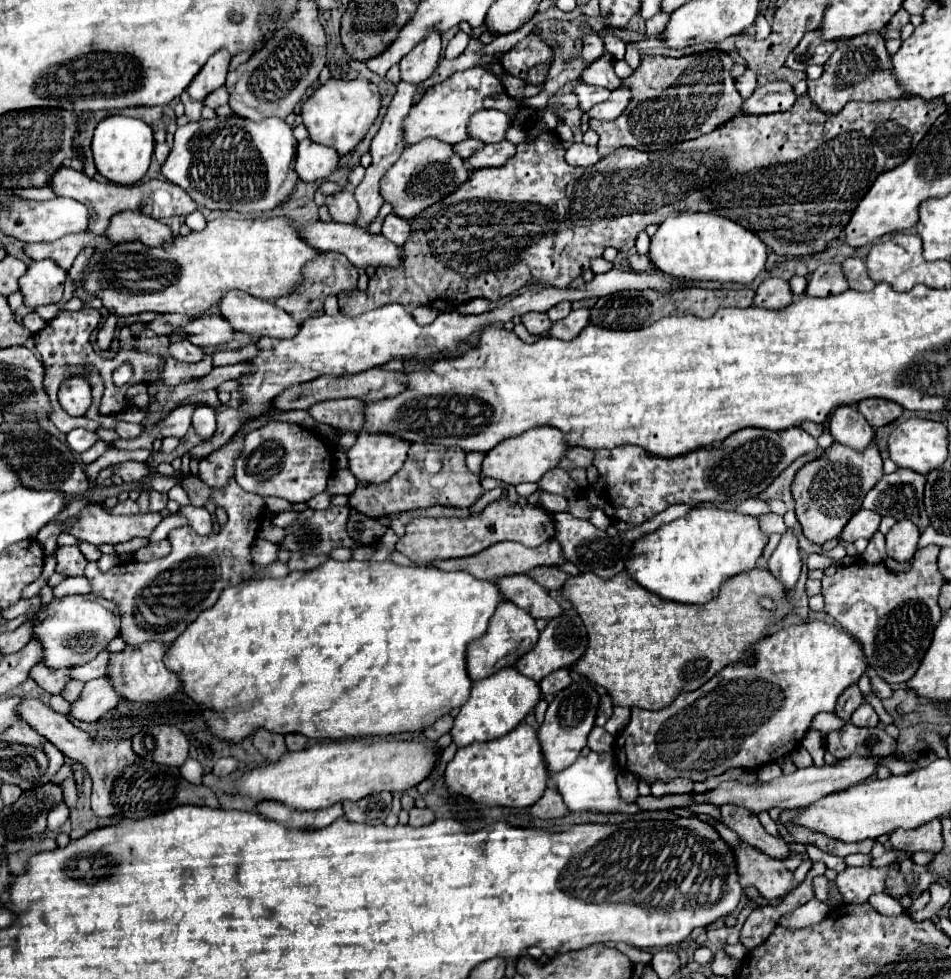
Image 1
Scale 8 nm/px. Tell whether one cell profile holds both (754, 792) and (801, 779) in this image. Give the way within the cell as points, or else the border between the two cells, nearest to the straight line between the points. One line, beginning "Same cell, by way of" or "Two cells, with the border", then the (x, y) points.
Same cell, by way of (777, 788)

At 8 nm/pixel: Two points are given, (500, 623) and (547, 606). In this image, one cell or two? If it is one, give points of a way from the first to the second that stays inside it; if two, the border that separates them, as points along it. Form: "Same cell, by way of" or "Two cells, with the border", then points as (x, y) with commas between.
Two cells, with the border (505, 600), (509, 600), (511, 603), (517, 605), (517, 607), (521, 607), (521, 609), (524, 609), (527, 613), (530, 613), (536, 620)

